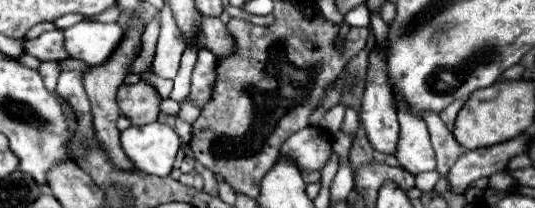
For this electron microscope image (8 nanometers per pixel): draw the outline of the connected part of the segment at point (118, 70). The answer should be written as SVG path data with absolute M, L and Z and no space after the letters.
M133 16L131 18L131 28L127 32L127 40L123 40L123 48L119 48L119 52L115 52L115 56L111 56L111 60L107 60L107 64L103 66L95 66L91 70L87 70L83 74L83 82L85 82L85 90L87 90L87 96L89 96L89 102L91 102L91 116L93 116L93 130L95 130L95 140L99 144L99 148L109 156L111 164L117 168L117 170L125 170L125 172L137 172L137 168L131 164L131 160L123 154L123 148L121 148L121 142L119 142L119 130L115 126L117 118L119 118L119 108L117 108L117 102L115 102L115 94L117 94L117 88L123 84L123 78L127 74L127 68L129 64L133 62L135 58L135 52L139 50L141 46L141 24L139 24L139 16Z

